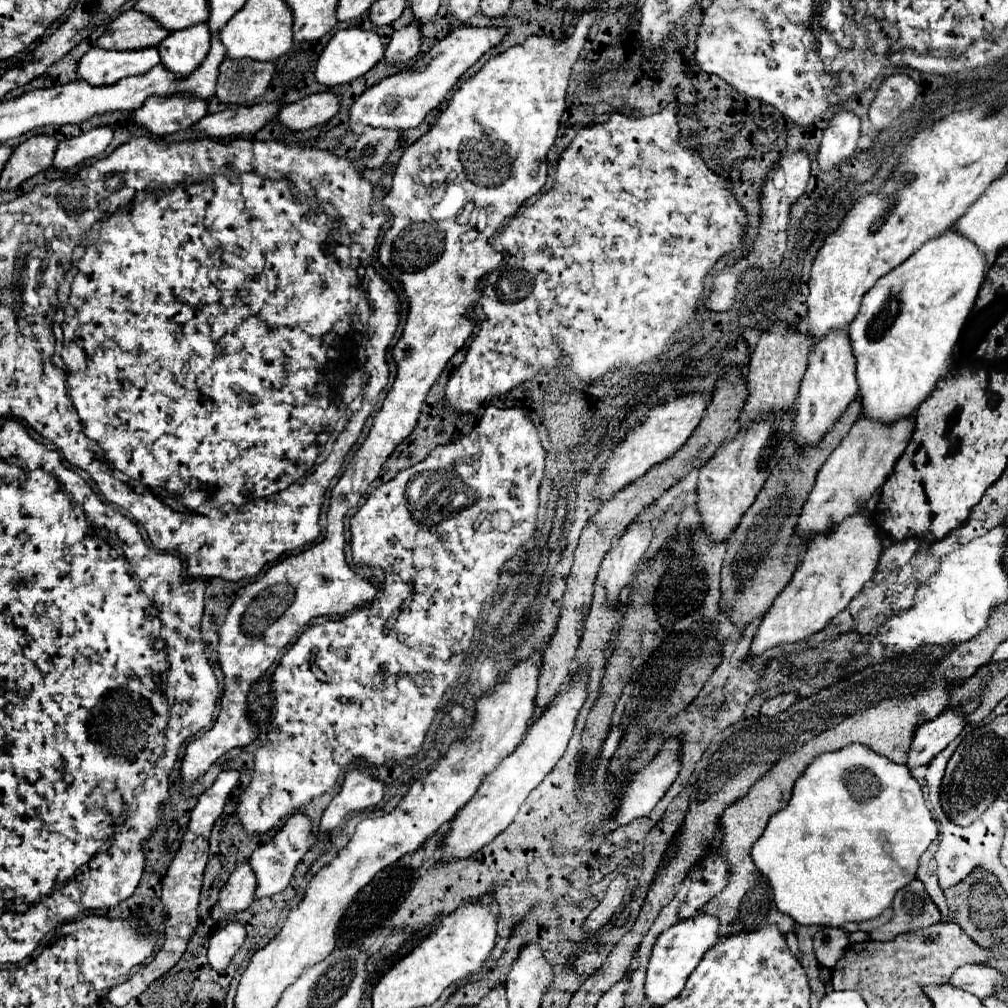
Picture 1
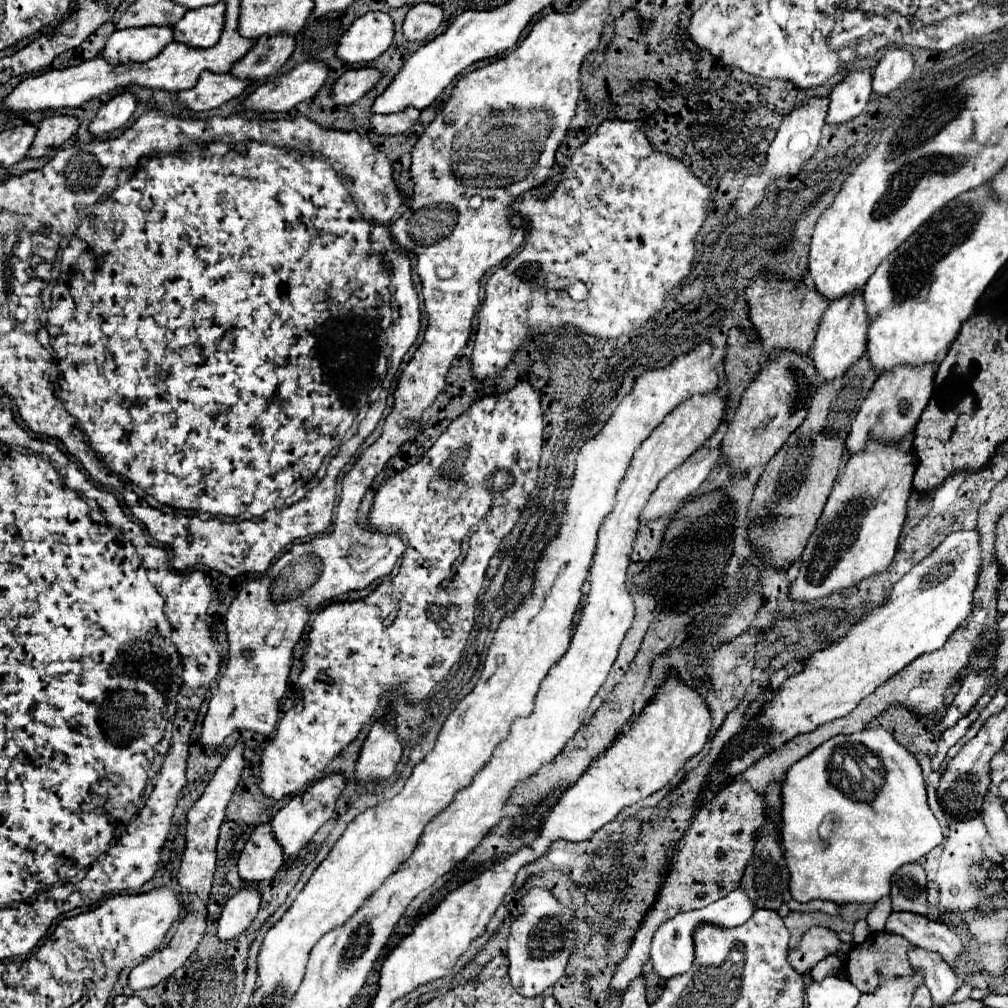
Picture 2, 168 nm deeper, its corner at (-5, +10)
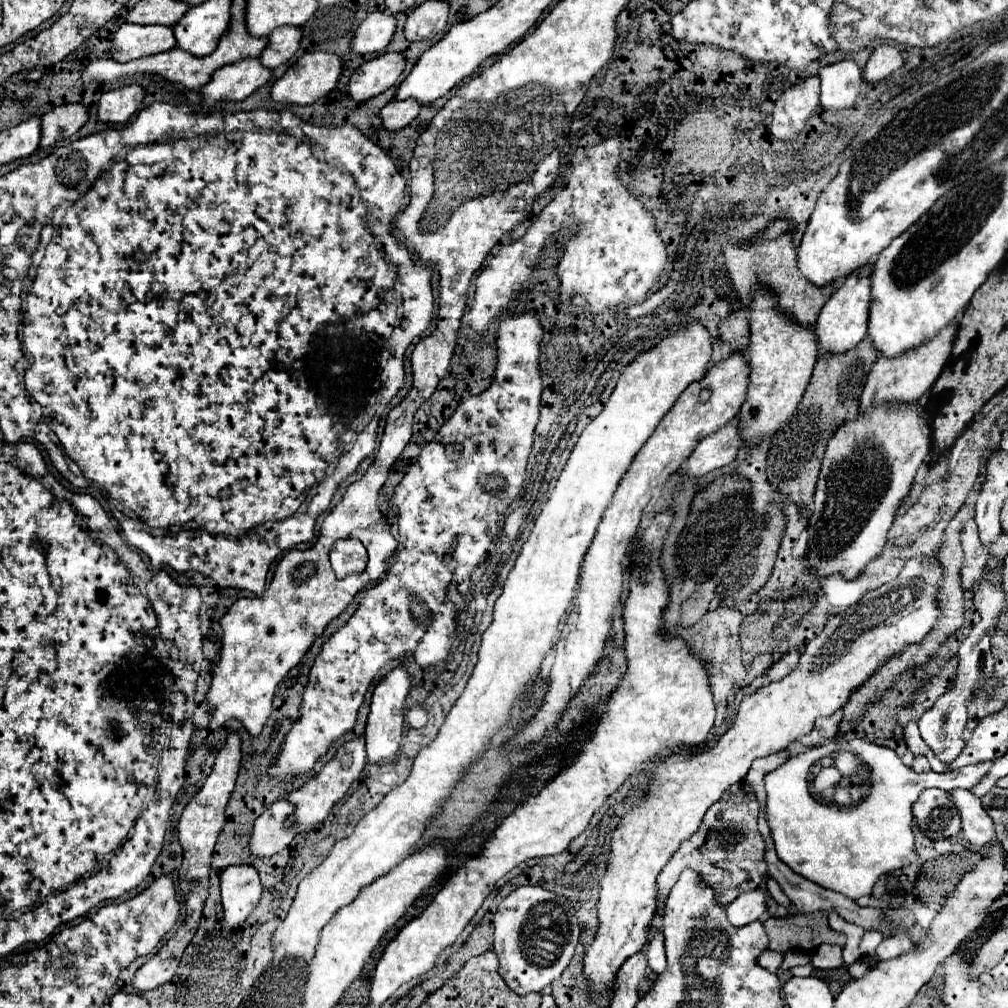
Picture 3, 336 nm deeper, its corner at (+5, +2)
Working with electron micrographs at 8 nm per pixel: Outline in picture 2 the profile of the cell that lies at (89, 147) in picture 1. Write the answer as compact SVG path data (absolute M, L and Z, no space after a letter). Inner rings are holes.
M120 93L114 99L108 101L108 105L102 105L96 117L90 123L90 135L98 137L104 133L112 133L126 125L126 121L132 117L136 109L136 97L132 93Z

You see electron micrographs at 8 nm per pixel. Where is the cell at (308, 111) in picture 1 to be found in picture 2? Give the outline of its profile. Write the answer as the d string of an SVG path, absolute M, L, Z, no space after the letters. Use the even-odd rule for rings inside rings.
M374 67L350 69L332 83L332 101L336 105L356 103L366 91L370 91L378 83L378 79L380 71Z

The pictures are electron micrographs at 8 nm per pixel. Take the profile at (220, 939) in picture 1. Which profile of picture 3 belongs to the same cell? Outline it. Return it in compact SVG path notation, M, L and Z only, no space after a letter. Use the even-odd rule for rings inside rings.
M248 863L230 865L220 875L220 887L222 887L224 921L228 927L238 927L258 905L262 893L258 871Z

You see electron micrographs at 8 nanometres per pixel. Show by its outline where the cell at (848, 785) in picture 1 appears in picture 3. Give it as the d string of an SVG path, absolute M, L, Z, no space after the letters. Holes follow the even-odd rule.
M852 739L852 741L834 741L824 747L814 747L804 753L798 753L790 757L786 763L776 767L774 771L766 773L766 821L770 827L770 835L774 841L776 855L798 875L806 877L812 883L818 883L824 889L838 891L850 899L860 899L864 895L872 893L874 883L880 875L890 873L892 869L900 869L904 863L914 863L918 857L914 853L914 829L912 829L912 803L920 797L920 793L928 787L962 787L970 789L974 783L978 783L984 773L990 769L990 763L986 765L972 765L962 767L958 771L950 773L916 773L910 767L906 767L900 757L888 749L880 747L876 743L864 741L864 739ZM850 751L856 761L856 771L852 775L842 775L840 781L834 781L830 787L818 787L818 771L822 765L830 763L830 759L840 753Z

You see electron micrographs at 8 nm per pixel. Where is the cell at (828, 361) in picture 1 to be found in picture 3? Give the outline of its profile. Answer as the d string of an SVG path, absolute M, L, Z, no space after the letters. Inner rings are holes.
M866 265L862 269L856 269L842 281L842 285L836 289L836 293L826 301L822 307L818 319L816 319L816 335L820 341L820 351L832 351L832 353L846 353L854 345L858 345L866 333L868 333L868 311L870 311L870 277L872 277L872 265Z

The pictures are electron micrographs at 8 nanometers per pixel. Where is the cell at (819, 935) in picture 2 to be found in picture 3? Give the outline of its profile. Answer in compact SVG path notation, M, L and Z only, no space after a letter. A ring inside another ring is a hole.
M766 949L766 951L758 957L758 963L760 963L764 969L768 969L770 973L778 973L778 967L780 967L780 963L782 963L782 953L774 953L774 951Z

